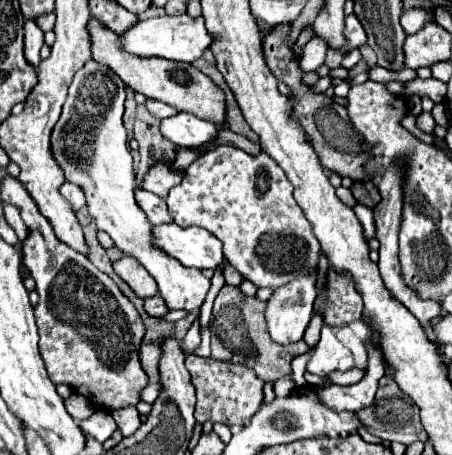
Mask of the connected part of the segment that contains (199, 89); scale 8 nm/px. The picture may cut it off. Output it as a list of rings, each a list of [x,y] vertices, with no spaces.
[[[95,18],[89,22],[91,34],[91,52],[97,62],[105,62],[131,90],[145,94],[147,98],[165,102],[179,112],[191,112],[203,120],[209,120],[217,126],[227,126],[227,104],[225,92],[201,70],[193,68],[187,62],[169,62],[165,58],[139,58],[121,50],[121,42],[115,32],[103,28]]]

